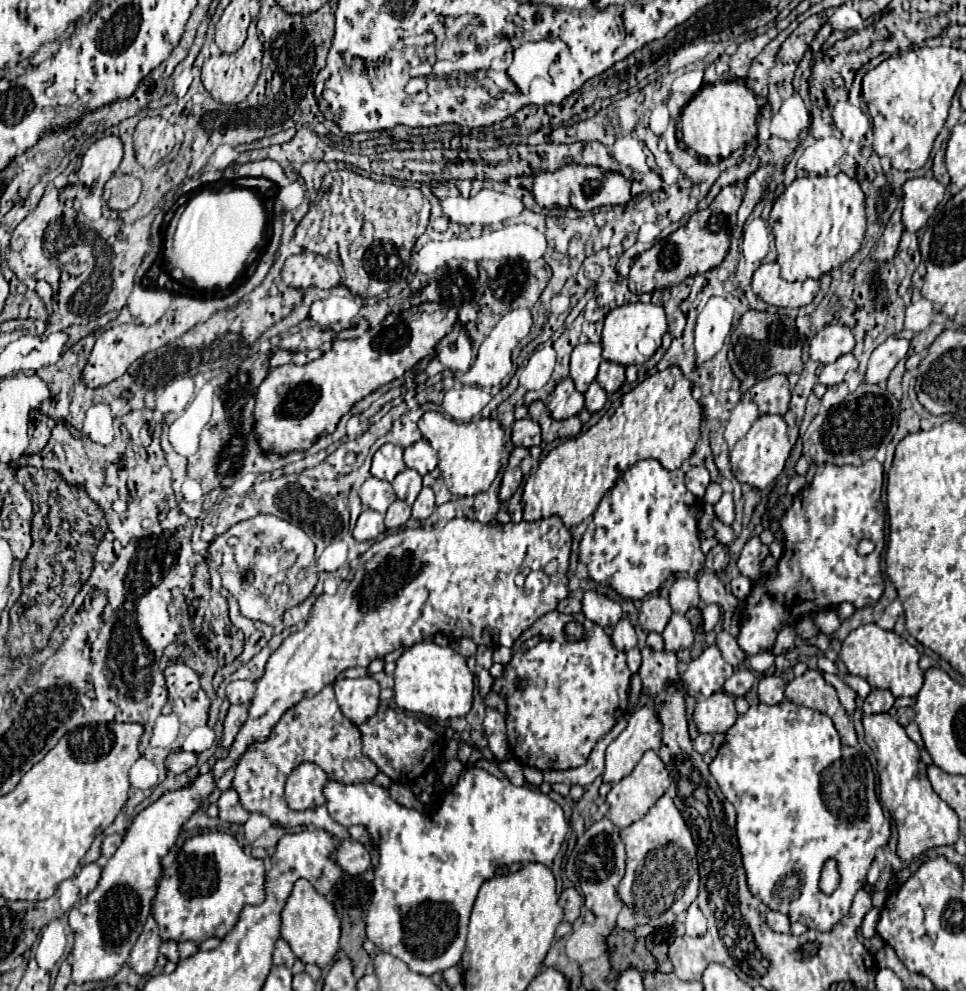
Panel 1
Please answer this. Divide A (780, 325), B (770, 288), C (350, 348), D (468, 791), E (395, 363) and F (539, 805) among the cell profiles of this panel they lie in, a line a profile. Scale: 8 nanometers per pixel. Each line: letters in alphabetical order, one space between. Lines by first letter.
A
B
C E
D F

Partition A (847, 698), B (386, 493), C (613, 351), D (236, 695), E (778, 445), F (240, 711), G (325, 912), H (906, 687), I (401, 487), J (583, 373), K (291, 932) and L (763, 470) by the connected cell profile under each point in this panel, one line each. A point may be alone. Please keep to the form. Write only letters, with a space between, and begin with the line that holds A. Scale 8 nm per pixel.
A
B
C
D
E L
F
G K
H
I
J

